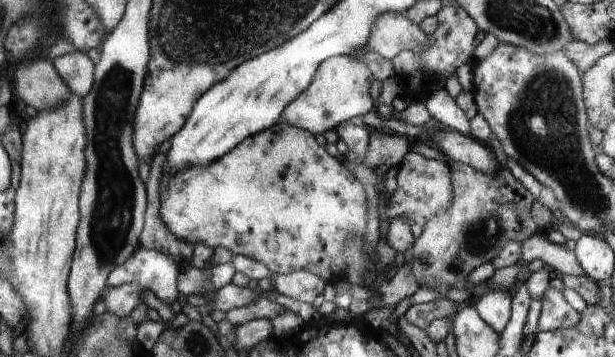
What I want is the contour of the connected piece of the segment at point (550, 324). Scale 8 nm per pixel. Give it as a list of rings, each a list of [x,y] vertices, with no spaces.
[[[548,287],[543,296],[539,330],[556,331],[574,327],[581,314],[563,298],[563,294],[555,288]]]

